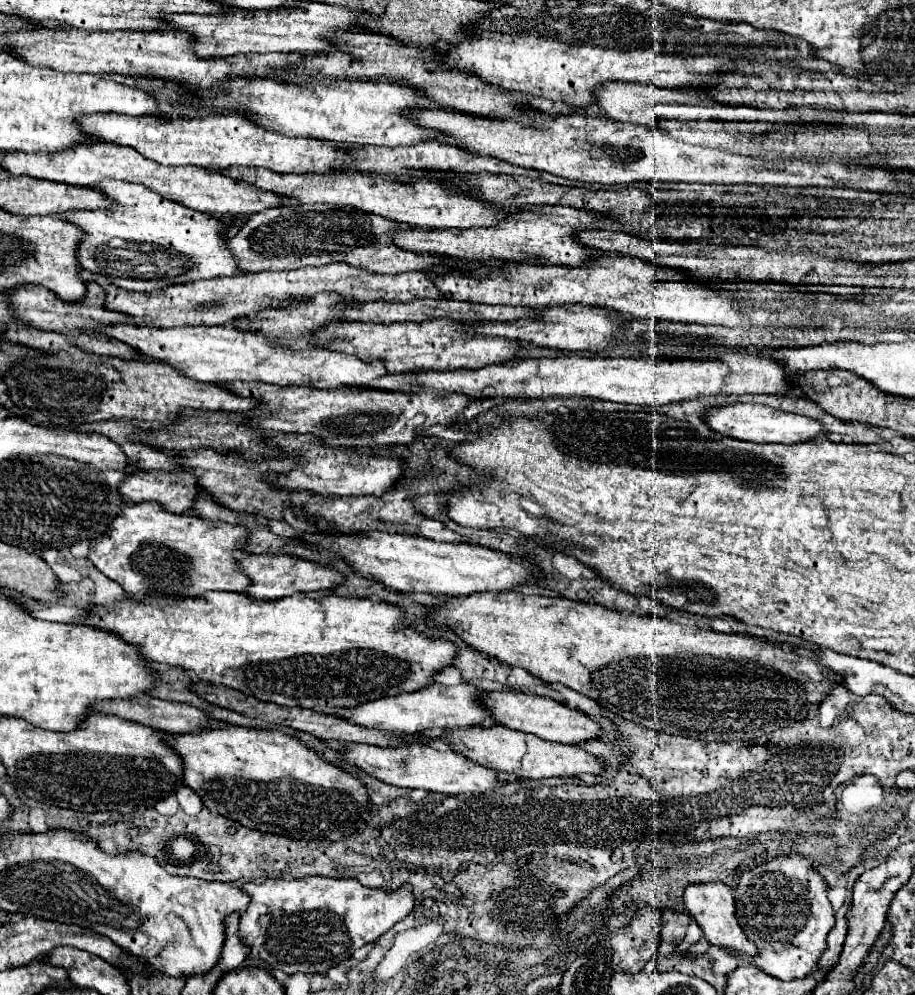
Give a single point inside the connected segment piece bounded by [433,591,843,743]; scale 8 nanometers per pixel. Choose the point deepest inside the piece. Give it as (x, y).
(735, 687)

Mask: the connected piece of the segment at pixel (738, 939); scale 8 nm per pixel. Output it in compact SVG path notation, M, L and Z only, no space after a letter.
M713 881L713 883L703 883L703 885L689 885L685 889L685 907L687 911L691 913L691 917L697 921L697 925L701 927L705 939L715 945L715 947L721 947L721 949L731 949L731 951L741 951L745 953L747 957L753 957L757 955L757 947L755 943L751 943L743 929L739 927L737 923L737 917L735 917L735 901L733 901L733 893L729 887L725 887L725 883L719 883L719 881Z

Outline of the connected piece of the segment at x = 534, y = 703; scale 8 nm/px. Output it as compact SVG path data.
M491 691L485 695L485 705L493 713L493 719L503 723L509 729L519 729L523 733L537 735L545 741L557 741L565 745L579 745L591 739L601 737L601 725L587 717L585 713L571 709L565 703L559 703L549 697L537 697L537 695L527 695L521 691Z

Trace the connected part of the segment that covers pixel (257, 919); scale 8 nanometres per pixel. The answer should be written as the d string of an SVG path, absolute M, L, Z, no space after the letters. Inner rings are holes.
M255 879L241 889L251 897L249 907L239 917L241 943L255 949L271 969L283 973L325 973L335 963L351 957L355 949L377 941L397 921L405 919L413 909L413 895L409 887L399 891L379 891L363 887L357 879Z

